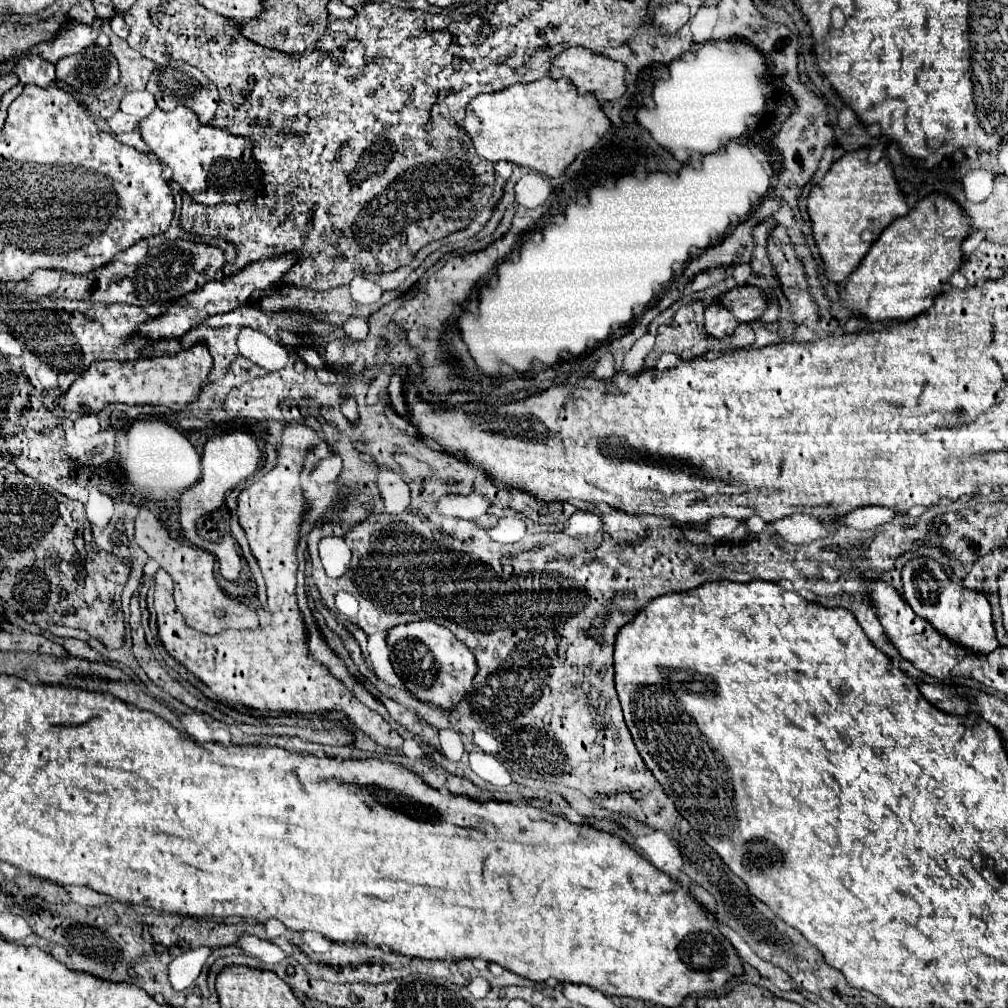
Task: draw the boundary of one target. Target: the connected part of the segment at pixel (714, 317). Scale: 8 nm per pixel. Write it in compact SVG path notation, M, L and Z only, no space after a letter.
M714 298L710 302L710 306L706 308L706 318L704 318L704 324L706 324L706 332L710 336L716 336L716 338L728 338L728 334L732 334L738 326L738 320L734 318L732 310L718 298Z

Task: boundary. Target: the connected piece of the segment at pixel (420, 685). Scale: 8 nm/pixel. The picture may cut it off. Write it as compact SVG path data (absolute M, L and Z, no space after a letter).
M428 620L392 628L388 632L388 648L394 672L406 690L418 700L436 704L442 710L452 710L458 702L464 700L478 672L478 664L470 648L466 648L466 644L462 644L448 628Z

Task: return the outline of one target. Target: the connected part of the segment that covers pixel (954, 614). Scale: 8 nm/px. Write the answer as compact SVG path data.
M916 556L908 560L902 568L902 584L904 584L902 596L910 604L910 608L918 616L926 618L940 634L948 636L960 646L970 648L972 652L986 654L1000 646L992 628L988 598L978 590L970 590L962 584L956 584L936 560L928 556Z

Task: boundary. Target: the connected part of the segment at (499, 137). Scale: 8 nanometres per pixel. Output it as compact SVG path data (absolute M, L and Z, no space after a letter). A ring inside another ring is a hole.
M542 78L474 98L466 108L462 128L470 134L480 158L508 160L556 178L580 152L590 150L612 128L612 122L600 102L592 94L580 96L570 80Z

